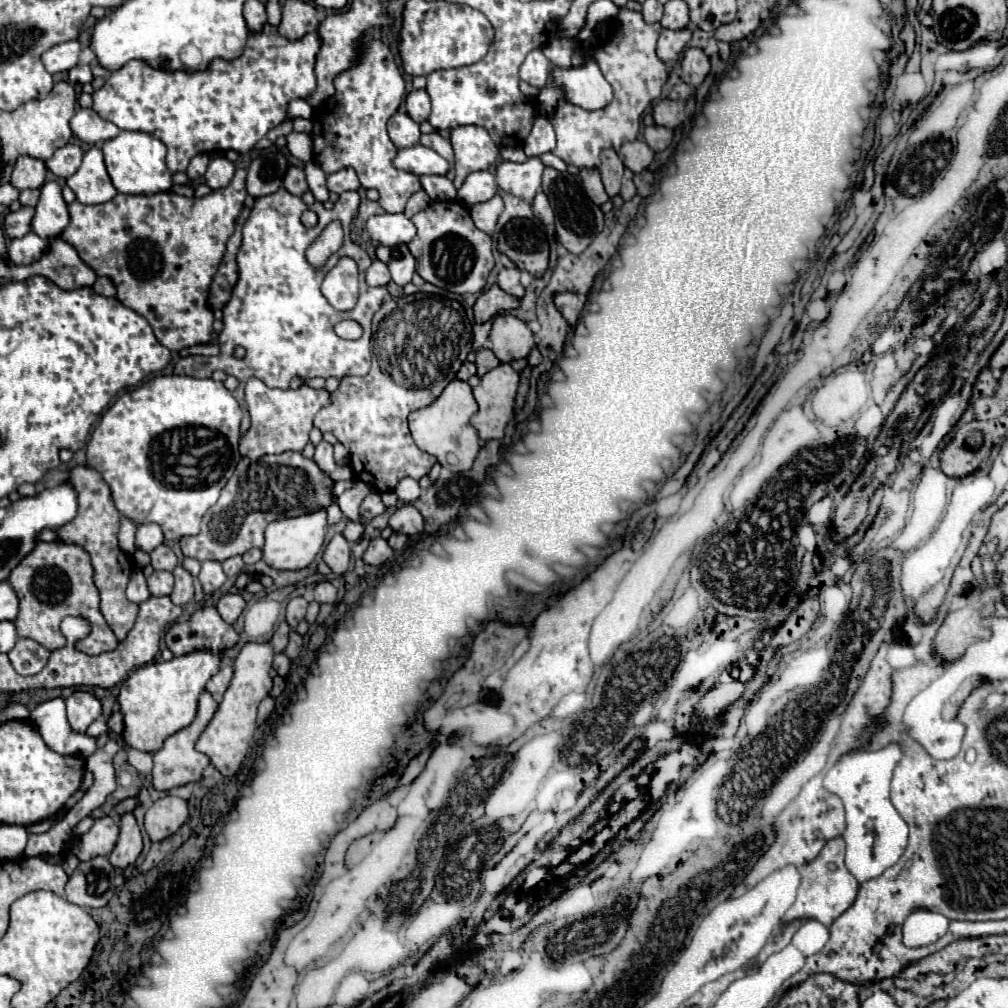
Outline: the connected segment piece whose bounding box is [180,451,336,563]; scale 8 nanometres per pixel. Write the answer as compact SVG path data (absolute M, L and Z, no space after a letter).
M296 451L280 455L264 455L258 461L242 459L220 493L220 499L202 517L202 529L194 537L182 537L180 547L184 557L198 561L226 561L242 555L252 547L262 549L264 529L272 521L284 517L300 517L318 509L328 509L336 503L334 481L318 467L314 459Z

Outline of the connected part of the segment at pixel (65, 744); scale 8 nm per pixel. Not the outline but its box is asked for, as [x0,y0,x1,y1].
[34,699,96,759]

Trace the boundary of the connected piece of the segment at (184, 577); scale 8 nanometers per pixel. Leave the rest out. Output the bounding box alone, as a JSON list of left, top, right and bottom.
[170,565,194,607]

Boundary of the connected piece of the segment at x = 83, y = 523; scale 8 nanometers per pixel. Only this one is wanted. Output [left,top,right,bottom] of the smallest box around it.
[56,465,138,641]

